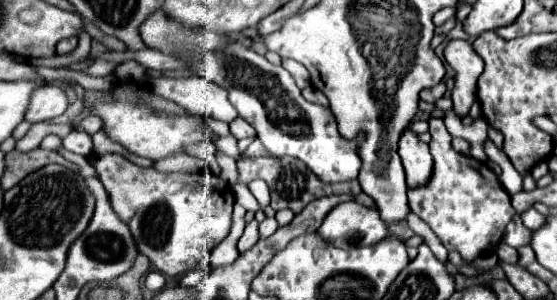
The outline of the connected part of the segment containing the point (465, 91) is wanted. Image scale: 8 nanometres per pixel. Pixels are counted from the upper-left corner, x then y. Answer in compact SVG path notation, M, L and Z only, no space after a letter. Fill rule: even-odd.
M452 39L444 49L444 57L456 71L452 89L454 109L458 117L466 117L476 99L476 81L484 71L484 61L480 61L480 55L476 55L472 43L466 39Z

